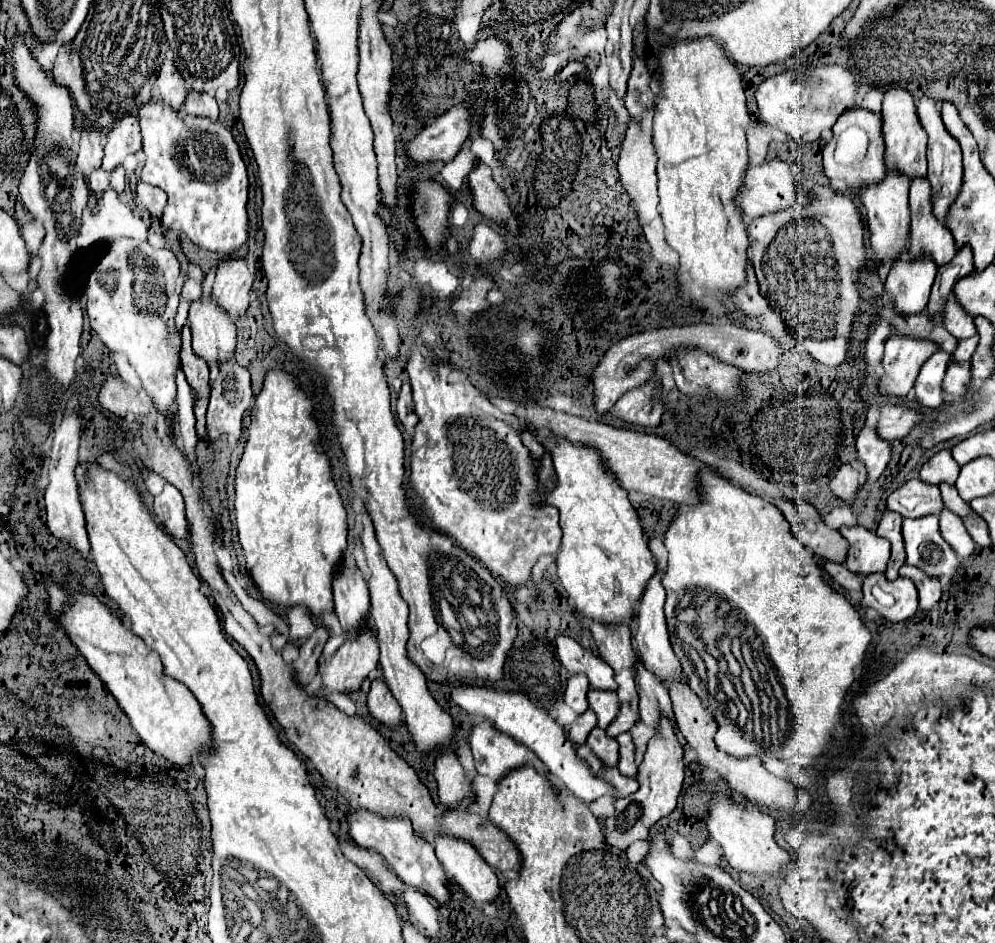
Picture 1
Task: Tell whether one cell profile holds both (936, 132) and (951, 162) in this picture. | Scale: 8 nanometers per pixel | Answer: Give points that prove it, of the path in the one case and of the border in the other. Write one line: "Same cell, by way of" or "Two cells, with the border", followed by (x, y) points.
Same cell, by way of (948, 146), (950, 162)

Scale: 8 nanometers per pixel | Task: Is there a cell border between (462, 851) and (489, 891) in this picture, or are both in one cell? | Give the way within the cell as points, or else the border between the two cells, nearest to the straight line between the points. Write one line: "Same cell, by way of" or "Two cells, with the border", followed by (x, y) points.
Same cell, by way of (473, 881)

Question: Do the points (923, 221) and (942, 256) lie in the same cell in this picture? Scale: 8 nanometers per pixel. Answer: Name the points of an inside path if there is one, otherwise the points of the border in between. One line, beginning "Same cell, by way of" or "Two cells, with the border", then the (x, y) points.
Same cell, by way of (935, 239)

